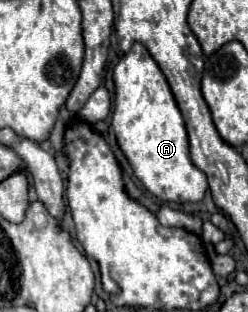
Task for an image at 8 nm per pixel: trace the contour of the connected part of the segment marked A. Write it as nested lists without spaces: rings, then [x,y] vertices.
[[[135,43],[133,49],[121,57],[113,71],[113,81],[115,100],[110,129],[115,133],[117,145],[127,157],[135,177],[161,201],[201,201],[207,191],[207,177],[191,163],[189,139],[181,111],[165,75],[141,43]]]

